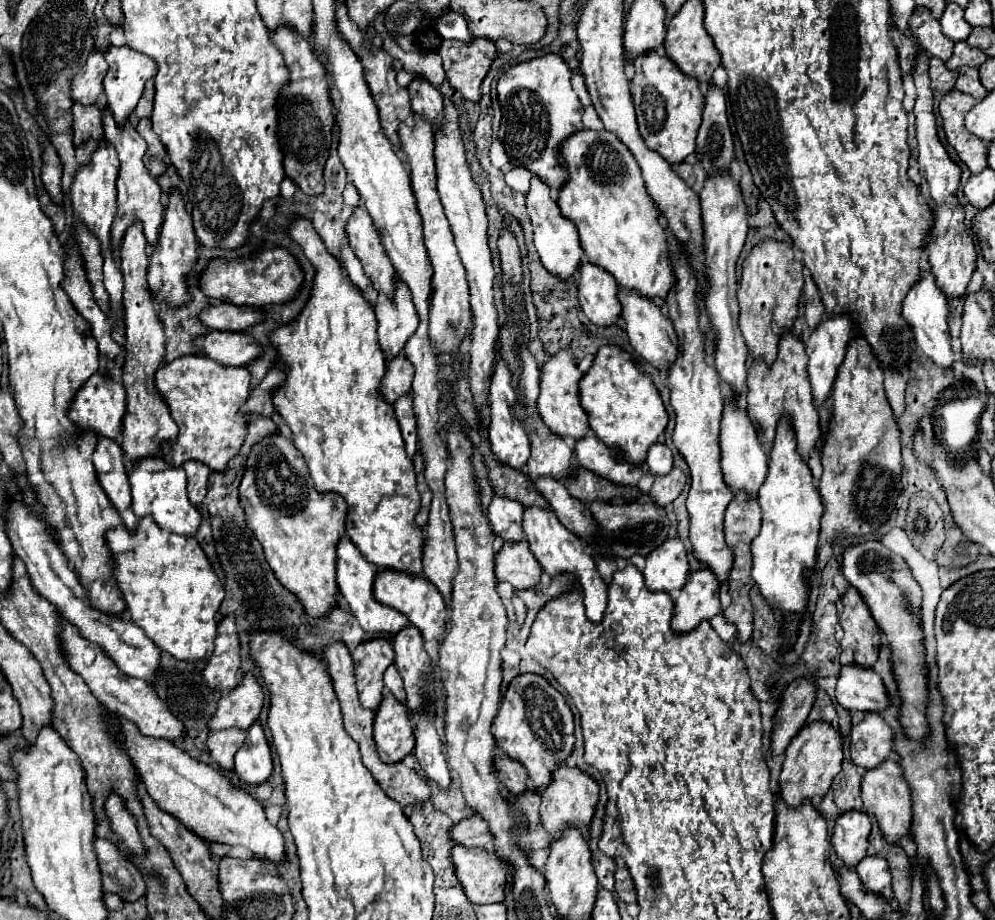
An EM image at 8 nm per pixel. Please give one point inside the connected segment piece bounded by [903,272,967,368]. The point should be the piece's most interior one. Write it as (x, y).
(925, 308)

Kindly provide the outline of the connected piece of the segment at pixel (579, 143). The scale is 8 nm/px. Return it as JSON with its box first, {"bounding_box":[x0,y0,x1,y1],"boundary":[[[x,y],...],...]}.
{"bounding_box":[557,130,675,300],"boundary":[[[581,130],[573,134],[573,138],[567,138],[563,142],[561,158],[565,162],[563,166],[569,172],[569,182],[561,188],[557,204],[561,208],[561,214],[577,226],[579,240],[587,260],[609,272],[619,282],[621,288],[635,290],[649,300],[653,298],[665,300],[675,286],[667,230],[659,226],[659,210],[645,190],[641,168],[637,166],[637,160],[629,152],[629,148],[625,148],[625,144],[613,132]]]}

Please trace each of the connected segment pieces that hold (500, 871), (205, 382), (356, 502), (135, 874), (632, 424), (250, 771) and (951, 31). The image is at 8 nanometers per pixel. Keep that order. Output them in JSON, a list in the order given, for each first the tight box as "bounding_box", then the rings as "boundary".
[{"bounding_box":[451,846,507,904],"boundary":[[[455,846],[451,852],[457,878],[473,904],[491,904],[505,900],[507,860],[485,848]]]},{"bounding_box":[155,354,251,472],"boundary":[[[201,354],[181,356],[165,364],[155,374],[155,386],[171,408],[171,416],[179,426],[179,438],[173,448],[163,448],[163,460],[169,466],[181,466],[187,460],[205,462],[211,470],[221,472],[239,452],[247,436],[249,416],[241,414],[241,406],[249,398],[251,374],[243,366],[221,366]]]},{"bounding_box":[271,220,425,576],"boundary":[[[295,220],[293,226],[289,228],[289,234],[291,238],[303,248],[305,256],[313,262],[313,266],[317,268],[317,274],[315,274],[315,284],[313,284],[313,292],[311,292],[311,300],[307,302],[307,306],[303,308],[303,312],[299,314],[299,318],[289,324],[289,326],[281,326],[273,332],[271,336],[271,342],[275,344],[275,348],[279,350],[279,356],[283,360],[283,364],[277,364],[281,368],[285,368],[287,372],[287,382],[277,388],[273,392],[273,404],[277,408],[277,412],[283,416],[283,420],[289,424],[289,428],[293,430],[295,434],[295,448],[305,456],[305,462],[309,466],[309,472],[311,472],[311,478],[315,482],[315,488],[319,492],[337,492],[341,494],[347,504],[349,504],[349,514],[347,514],[347,536],[349,540],[359,548],[359,552],[367,558],[367,562],[375,564],[379,570],[397,570],[397,572],[407,572],[407,574],[415,574],[415,576],[421,576],[423,574],[423,546],[425,546],[425,538],[423,538],[423,530],[419,524],[415,524],[415,516],[419,512],[419,506],[421,506],[421,500],[419,500],[419,492],[417,492],[417,486],[415,486],[415,470],[413,470],[413,460],[407,456],[405,452],[405,442],[401,438],[401,430],[397,426],[397,418],[393,414],[393,406],[383,402],[381,400],[381,392],[379,392],[379,382],[385,374],[385,368],[387,368],[387,358],[381,350],[381,346],[377,346],[377,322],[375,322],[375,312],[373,312],[373,306],[363,298],[363,294],[359,292],[357,286],[351,284],[351,280],[347,278],[343,266],[325,250],[325,244],[321,242],[321,238],[317,236],[317,232],[313,232],[313,226],[311,222],[307,220]]]},{"bounding_box":[95,838,145,902],"boundary":[[[95,838],[95,850],[103,874],[105,892],[119,894],[125,902],[135,902],[145,896],[145,882],[141,872],[119,854],[115,844],[103,838]]]},{"bounding_box":[579,346,673,476],"boundary":[[[619,346],[599,348],[591,370],[579,382],[579,402],[587,412],[589,426],[597,438],[601,438],[609,448],[617,450],[623,460],[635,466],[641,466],[645,462],[653,476],[669,474],[673,468],[671,450],[665,444],[655,444],[667,428],[667,410],[663,406],[661,394],[651,382],[651,376],[641,374],[625,350]]]},{"bounding_box":[235,720,273,784],"boundary":[[[259,720],[249,728],[247,740],[235,756],[235,772],[247,784],[263,784],[273,772],[271,748]]]},{"bounding_box":[939,4,971,42],"boundary":[[[947,4],[939,22],[941,22],[941,32],[953,42],[967,40],[967,36],[971,32],[971,26],[963,18],[963,8],[957,4]]]}]

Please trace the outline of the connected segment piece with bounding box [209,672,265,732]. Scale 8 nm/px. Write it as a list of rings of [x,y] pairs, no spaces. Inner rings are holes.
[[[247,672],[239,686],[235,686],[227,696],[219,700],[219,708],[209,722],[209,730],[223,730],[223,728],[241,728],[247,730],[257,718],[263,708],[263,688],[255,680],[251,672]]]

